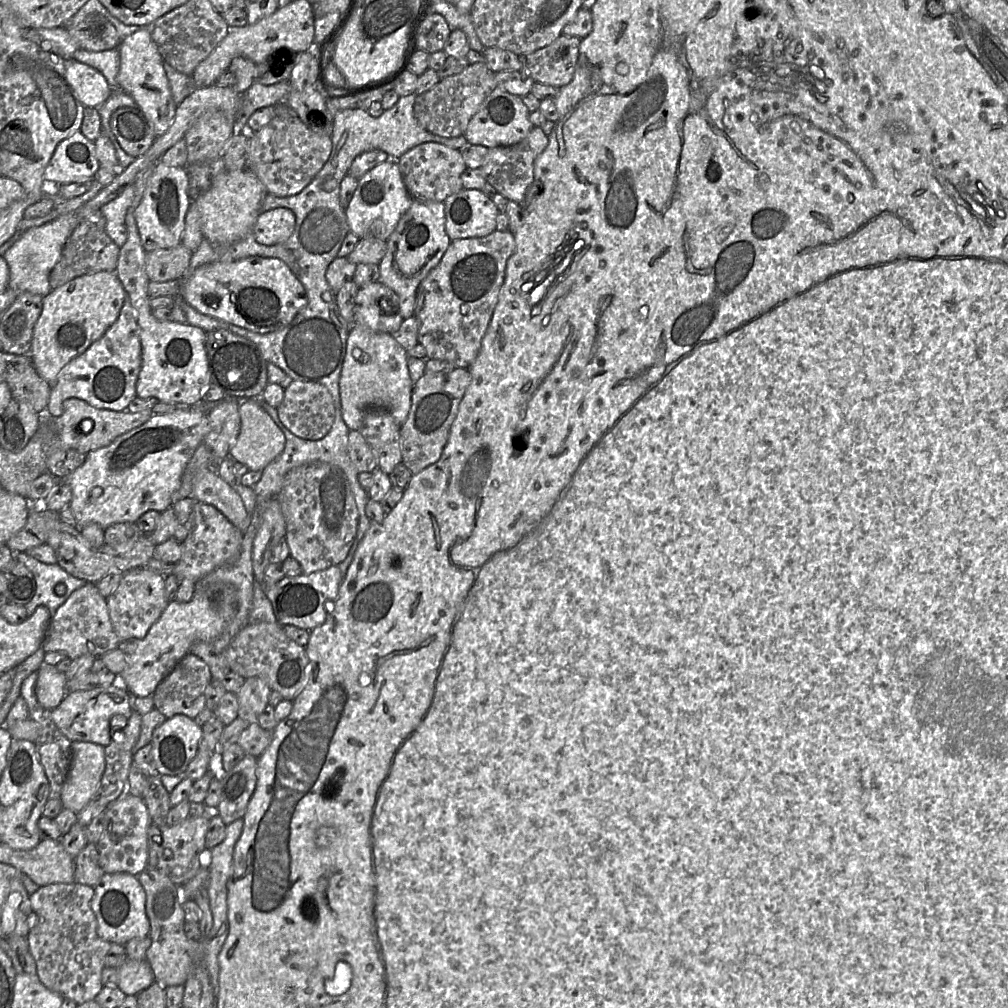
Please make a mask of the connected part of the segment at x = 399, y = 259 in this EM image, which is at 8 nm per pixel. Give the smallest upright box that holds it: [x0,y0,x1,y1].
[379,199,451,319]

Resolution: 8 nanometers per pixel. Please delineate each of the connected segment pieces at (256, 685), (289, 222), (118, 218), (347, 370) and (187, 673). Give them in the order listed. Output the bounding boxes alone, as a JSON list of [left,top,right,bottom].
[[236,677,271,724],[253,208,296,245],[100,185,134,248],[339,325,414,430],[154,653,212,719]]

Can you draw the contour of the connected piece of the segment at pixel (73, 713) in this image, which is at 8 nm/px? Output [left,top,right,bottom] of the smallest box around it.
[51,683,137,746]

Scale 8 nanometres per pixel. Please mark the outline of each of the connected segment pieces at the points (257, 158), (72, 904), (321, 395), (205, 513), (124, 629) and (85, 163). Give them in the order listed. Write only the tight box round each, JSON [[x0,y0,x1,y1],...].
[[247,118,332,197],[26,882,112,1004],[277,380,335,440],[171,502,244,582],[107,567,168,638],[44,130,99,185]]

